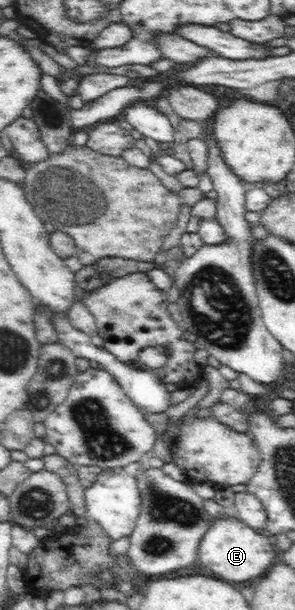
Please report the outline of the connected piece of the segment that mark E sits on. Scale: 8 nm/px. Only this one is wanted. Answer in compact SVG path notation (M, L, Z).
M226 510L225 517L215 516L209 521L209 527L197 547L196 561L211 575L219 575L219 579L223 581L245 583L261 577L271 567L271 563L275 561L275 546L267 541L265 533L240 521L234 510Z

